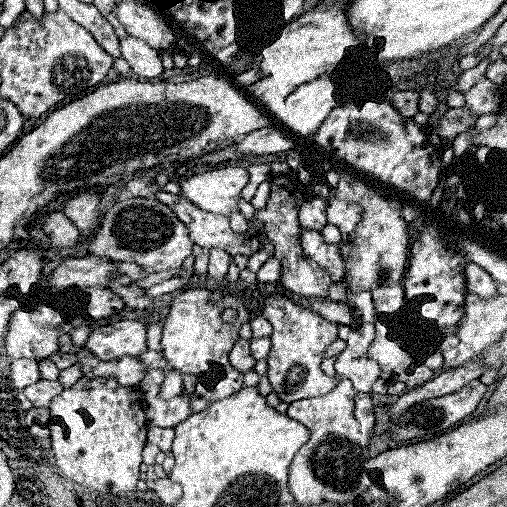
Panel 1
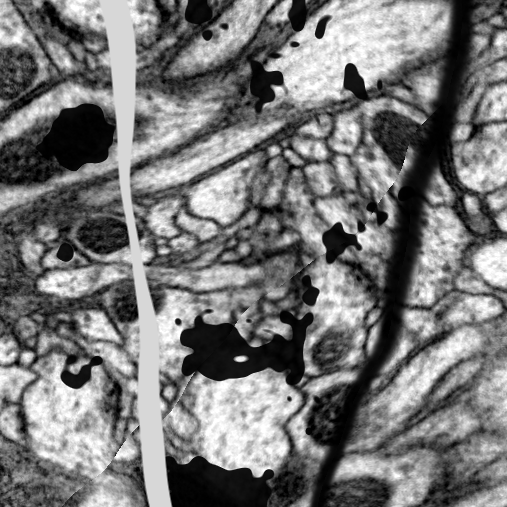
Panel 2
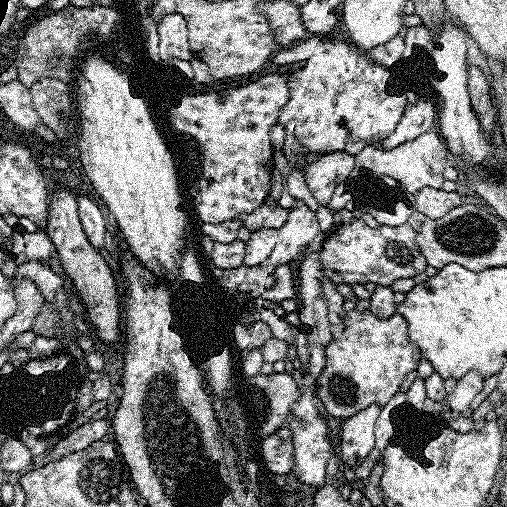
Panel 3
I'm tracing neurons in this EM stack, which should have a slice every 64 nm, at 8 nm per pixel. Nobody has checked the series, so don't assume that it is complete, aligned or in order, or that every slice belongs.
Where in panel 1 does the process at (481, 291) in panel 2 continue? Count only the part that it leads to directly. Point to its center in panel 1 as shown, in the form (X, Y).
(479, 282)

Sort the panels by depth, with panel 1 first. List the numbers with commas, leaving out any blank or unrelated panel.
1, 3, 2

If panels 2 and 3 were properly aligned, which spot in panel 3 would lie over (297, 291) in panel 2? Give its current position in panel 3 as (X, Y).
(348, 282)

